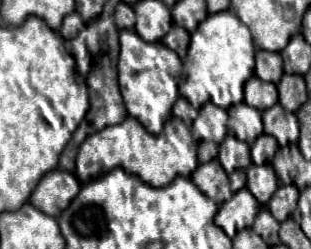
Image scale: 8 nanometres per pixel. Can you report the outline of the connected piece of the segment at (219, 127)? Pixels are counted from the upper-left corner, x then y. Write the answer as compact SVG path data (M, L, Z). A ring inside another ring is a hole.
M205 103L199 109L199 117L193 121L191 133L196 143L211 141L219 145L227 135L227 111L213 103Z

